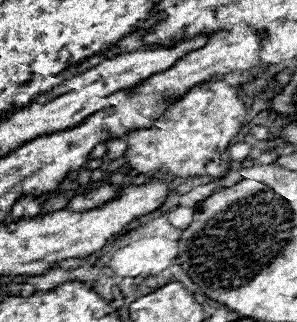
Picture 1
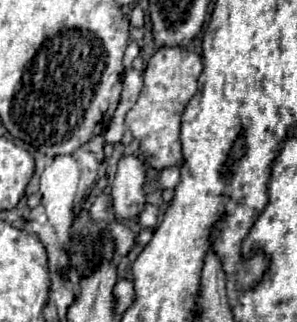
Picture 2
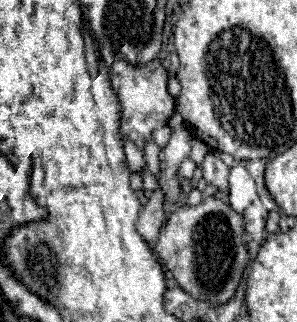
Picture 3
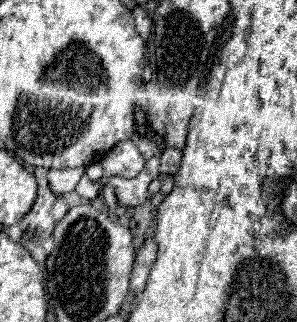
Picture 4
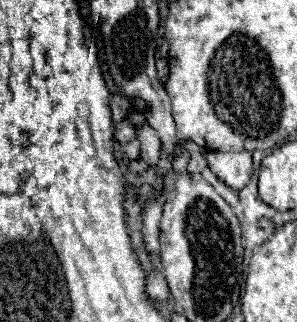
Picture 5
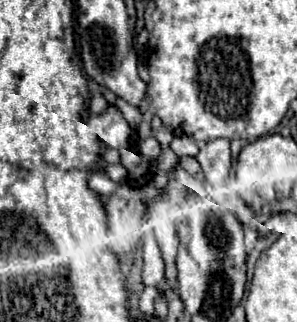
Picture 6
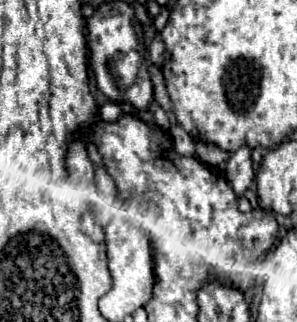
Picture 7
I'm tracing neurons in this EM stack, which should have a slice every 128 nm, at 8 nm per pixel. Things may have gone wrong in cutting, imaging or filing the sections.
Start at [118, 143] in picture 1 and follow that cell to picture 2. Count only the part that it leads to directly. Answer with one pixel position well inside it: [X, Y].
[169, 178]

